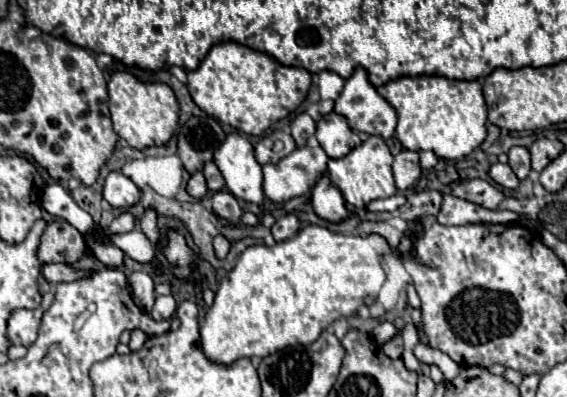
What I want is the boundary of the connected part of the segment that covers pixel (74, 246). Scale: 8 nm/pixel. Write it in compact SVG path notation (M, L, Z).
M64 220L50 222L38 244L38 260L42 264L74 264L86 252L84 234Z

